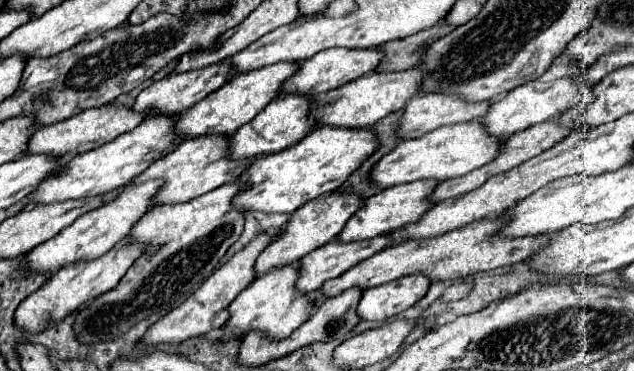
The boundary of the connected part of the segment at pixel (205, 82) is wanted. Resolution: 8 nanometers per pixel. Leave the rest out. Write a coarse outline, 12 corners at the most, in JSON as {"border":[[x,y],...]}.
{"border":[[229,61],[173,73],[143,89],[133,109],[181,115],[229,83]]}

